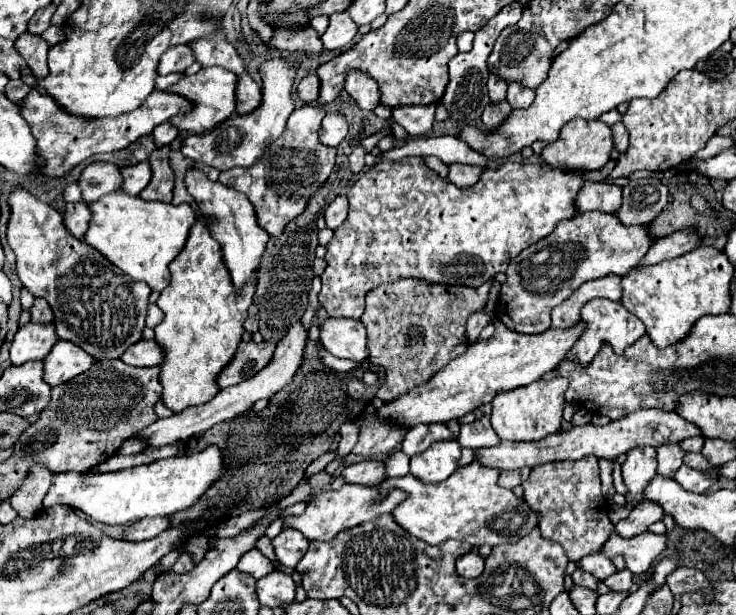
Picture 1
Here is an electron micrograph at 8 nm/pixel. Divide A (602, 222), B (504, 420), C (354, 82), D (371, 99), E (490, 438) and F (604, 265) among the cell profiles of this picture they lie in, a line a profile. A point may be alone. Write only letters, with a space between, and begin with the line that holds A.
A F
B
C D
E

